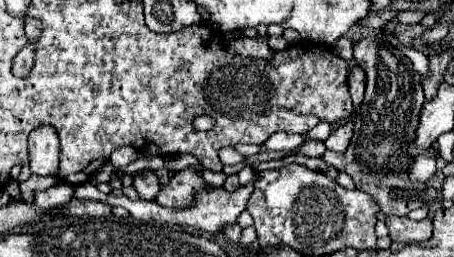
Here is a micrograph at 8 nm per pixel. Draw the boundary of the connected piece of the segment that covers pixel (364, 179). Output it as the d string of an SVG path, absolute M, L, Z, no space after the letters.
M388 22L376 34L368 34L354 42L354 58L368 78L366 96L356 110L354 136L348 150L344 154L326 150L324 162L340 172L350 174L356 188L368 192L386 216L406 216L410 206L432 204L436 190L428 184L408 180L406 170L412 162L412 156L408 156L408 146L416 136L424 92L422 78L412 70L412 62L404 56L404 52L382 40L386 34L392 34L392 28L394 22Z

